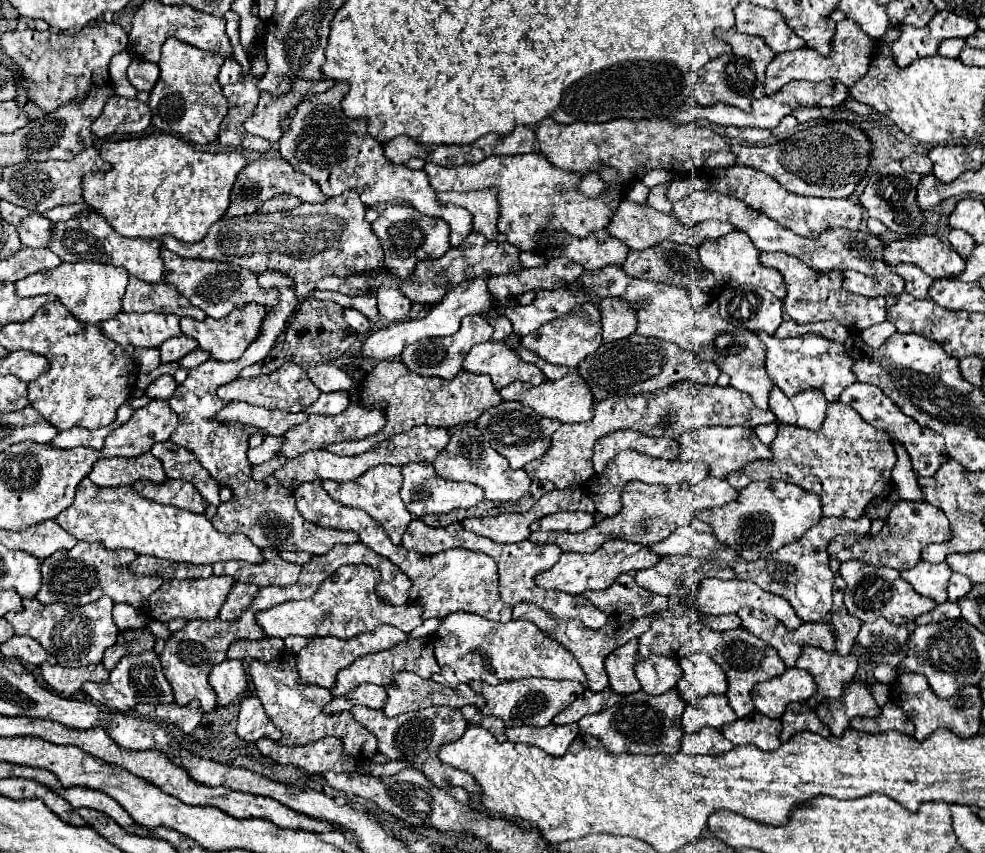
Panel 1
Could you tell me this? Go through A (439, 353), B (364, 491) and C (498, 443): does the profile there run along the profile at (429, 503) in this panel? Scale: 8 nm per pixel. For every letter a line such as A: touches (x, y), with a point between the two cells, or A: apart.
A: apart
B: touches (400, 495)
C: apart

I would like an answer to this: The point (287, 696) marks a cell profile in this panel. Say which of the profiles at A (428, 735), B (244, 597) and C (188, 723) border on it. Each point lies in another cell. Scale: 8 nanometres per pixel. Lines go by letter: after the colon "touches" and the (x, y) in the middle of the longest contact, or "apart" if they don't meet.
A: touches (365, 728)
B: apart
C: apart

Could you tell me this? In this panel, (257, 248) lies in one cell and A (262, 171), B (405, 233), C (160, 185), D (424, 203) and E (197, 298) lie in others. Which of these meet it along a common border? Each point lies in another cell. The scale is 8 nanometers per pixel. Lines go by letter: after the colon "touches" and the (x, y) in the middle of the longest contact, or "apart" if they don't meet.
A: touches (240, 215)
B: touches (379, 243)
C: touches (193, 242)
D: touches (346, 191)
E: touches (210, 259)

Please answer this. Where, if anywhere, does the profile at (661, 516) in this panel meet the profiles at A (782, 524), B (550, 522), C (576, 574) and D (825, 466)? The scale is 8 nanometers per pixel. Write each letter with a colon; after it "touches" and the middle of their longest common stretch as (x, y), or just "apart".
A: touches (718, 506)
B: touches (563, 530)
C: touches (604, 542)
D: touches (730, 485)

